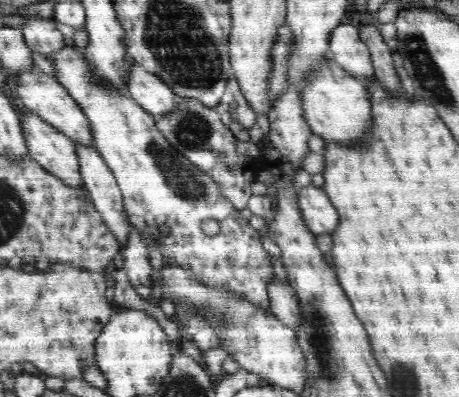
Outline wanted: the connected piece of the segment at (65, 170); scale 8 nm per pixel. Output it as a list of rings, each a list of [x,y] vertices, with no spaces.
[[[36,114],[22,116],[22,130],[28,155],[46,171],[59,176],[66,185],[84,189],[76,144]]]

